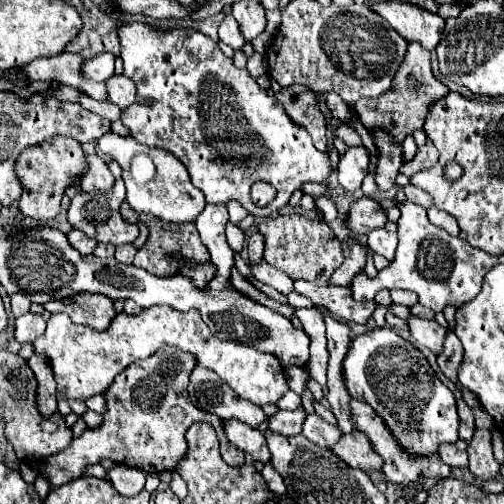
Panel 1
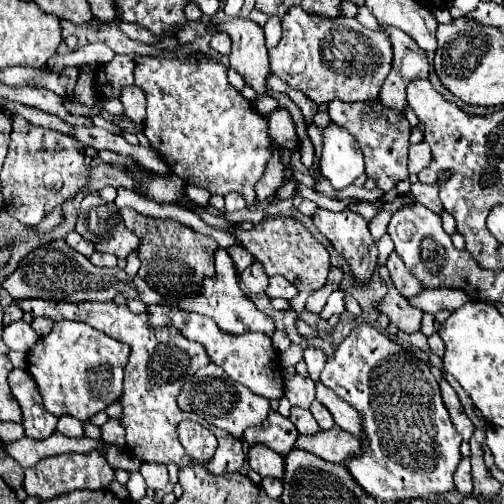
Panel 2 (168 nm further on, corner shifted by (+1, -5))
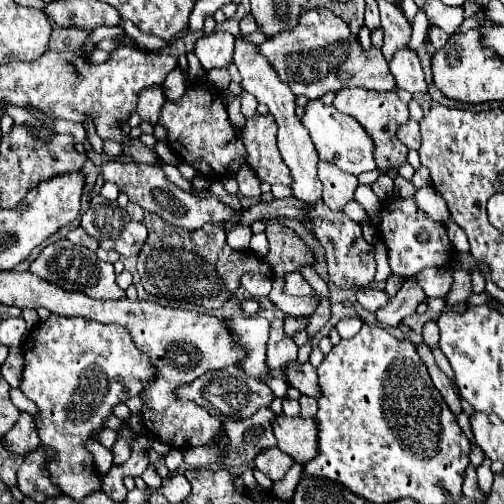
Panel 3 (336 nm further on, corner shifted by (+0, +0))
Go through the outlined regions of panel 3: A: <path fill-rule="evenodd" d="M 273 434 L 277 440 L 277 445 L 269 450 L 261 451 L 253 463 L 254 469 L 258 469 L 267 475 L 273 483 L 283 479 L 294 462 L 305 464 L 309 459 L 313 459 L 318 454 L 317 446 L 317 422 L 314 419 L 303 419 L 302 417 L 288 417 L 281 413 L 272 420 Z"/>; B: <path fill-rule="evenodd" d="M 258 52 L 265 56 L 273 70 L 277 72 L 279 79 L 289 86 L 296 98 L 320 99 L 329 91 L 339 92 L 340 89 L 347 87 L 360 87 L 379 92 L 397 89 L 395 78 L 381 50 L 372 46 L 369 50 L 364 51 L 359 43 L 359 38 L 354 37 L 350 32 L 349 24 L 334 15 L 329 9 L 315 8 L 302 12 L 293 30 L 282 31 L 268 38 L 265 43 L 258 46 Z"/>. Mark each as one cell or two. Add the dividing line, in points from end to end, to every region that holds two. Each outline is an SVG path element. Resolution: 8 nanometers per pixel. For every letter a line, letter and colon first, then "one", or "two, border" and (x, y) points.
A: two, border (276, 447), (284, 451), (294, 461)
B: one

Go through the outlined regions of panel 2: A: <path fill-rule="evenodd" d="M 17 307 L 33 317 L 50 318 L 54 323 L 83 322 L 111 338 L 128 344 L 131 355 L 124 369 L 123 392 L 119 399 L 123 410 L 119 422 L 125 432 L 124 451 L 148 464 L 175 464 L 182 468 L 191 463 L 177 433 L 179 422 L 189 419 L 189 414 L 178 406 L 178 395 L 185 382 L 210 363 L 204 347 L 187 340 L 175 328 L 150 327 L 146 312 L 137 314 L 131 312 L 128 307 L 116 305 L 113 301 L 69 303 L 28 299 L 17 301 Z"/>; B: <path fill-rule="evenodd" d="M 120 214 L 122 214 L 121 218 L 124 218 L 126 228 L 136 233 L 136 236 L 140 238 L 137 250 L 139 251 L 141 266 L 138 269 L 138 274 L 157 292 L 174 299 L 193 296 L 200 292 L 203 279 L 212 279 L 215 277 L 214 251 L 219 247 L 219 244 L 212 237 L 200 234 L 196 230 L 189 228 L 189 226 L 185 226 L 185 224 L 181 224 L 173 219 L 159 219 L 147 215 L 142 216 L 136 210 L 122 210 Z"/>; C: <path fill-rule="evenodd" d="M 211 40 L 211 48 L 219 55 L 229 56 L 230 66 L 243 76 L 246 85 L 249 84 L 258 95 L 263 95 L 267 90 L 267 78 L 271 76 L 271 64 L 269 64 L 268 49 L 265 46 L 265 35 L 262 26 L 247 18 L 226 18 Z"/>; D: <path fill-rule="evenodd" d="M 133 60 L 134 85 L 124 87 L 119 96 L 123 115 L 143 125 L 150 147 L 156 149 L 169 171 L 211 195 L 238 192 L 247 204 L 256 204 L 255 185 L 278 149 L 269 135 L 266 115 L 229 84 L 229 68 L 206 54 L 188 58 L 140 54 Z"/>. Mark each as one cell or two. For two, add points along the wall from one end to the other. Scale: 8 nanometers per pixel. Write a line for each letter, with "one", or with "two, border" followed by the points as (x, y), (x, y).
A: one
B: one
C: two, border (219, 29), (231, 40), (229, 55)
D: two, border (134, 85), (143, 93), (146, 100), (143, 124)

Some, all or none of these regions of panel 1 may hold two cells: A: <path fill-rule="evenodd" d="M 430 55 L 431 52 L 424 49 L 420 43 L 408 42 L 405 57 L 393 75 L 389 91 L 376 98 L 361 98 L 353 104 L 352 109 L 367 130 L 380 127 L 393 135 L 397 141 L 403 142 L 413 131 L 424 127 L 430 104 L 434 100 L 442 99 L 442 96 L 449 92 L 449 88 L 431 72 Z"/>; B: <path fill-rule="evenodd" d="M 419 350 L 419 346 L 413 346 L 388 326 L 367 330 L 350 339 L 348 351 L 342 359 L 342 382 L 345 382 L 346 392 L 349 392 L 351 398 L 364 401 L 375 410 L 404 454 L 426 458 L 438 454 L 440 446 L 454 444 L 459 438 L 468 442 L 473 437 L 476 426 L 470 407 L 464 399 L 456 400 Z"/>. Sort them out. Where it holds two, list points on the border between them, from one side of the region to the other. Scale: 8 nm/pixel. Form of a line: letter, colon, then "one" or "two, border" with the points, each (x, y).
A: one
B: two, border (456, 400), (458, 416), (457, 433), (459, 437)

